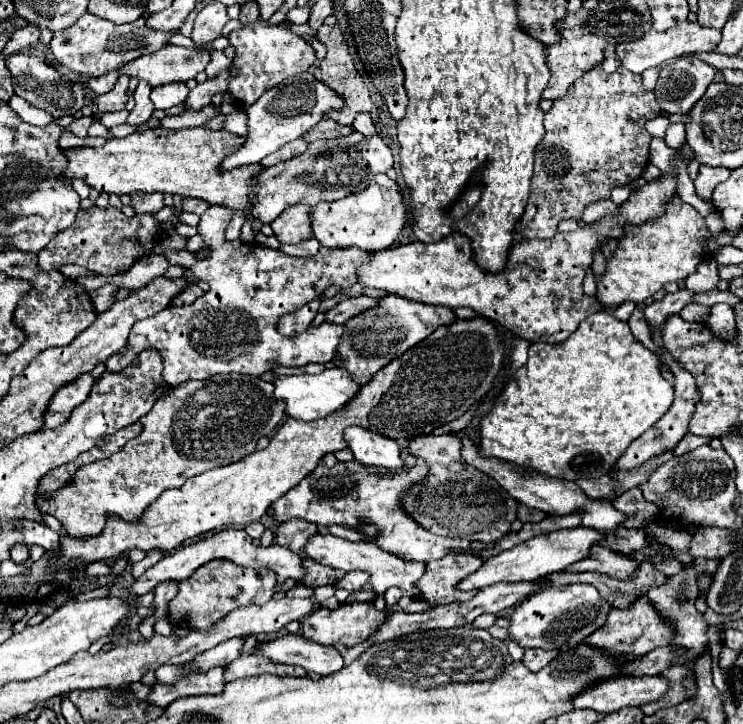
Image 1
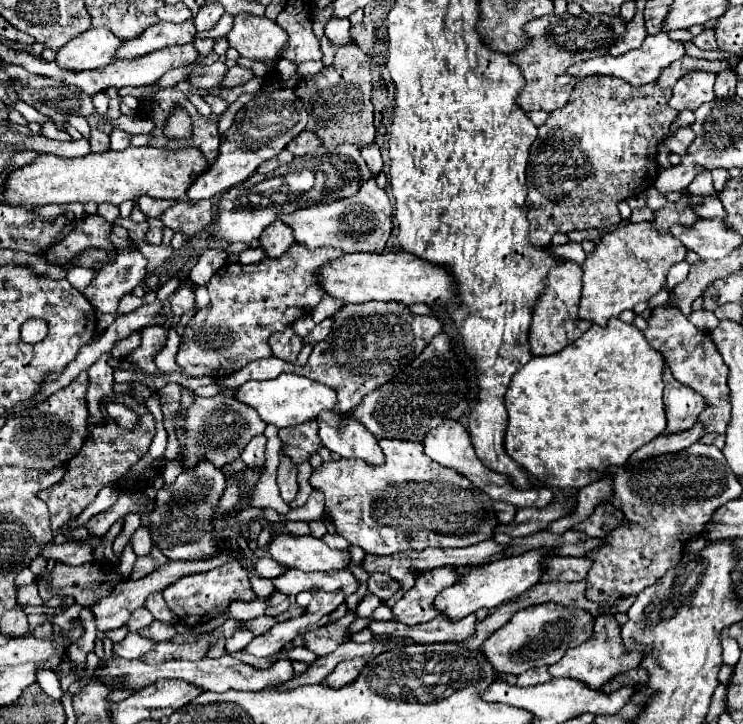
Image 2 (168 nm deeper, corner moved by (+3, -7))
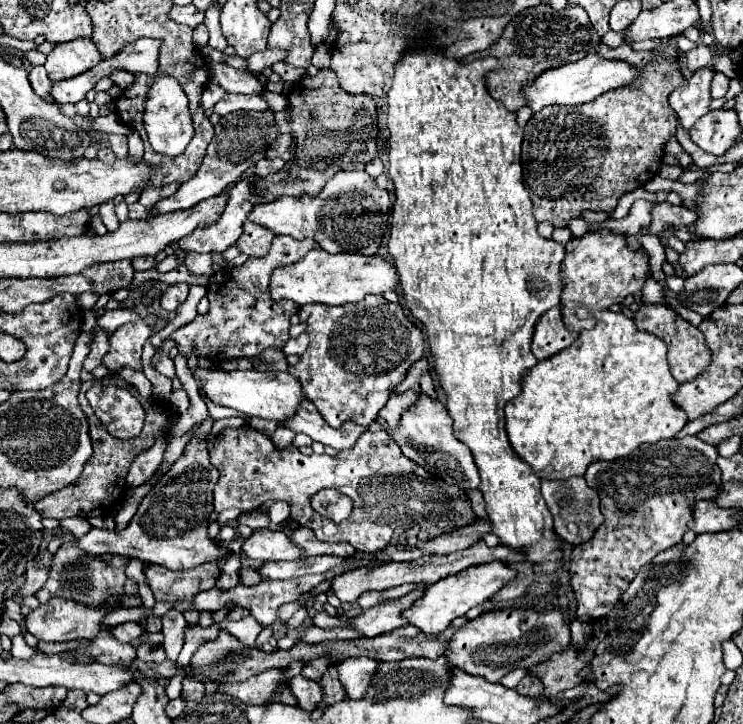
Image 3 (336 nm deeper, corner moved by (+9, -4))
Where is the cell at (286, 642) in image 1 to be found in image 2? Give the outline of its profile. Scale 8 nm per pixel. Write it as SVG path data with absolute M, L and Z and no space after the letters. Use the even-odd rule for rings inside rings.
M359 658L345 660L327 676L325 684L331 686L331 688L343 688L343 686L351 684L353 680L357 680L357 676L363 670L363 666L365 666L365 660L359 660Z

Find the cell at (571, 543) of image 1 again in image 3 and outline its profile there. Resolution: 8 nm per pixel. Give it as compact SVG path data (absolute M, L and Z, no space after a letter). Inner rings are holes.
M491 561L491 563L483 563L483 565L473 565L469 569L463 569L461 573L445 577L441 583L429 585L425 589L425 595L421 599L417 599L405 611L405 617L409 619L411 625L421 629L423 633L437 635L437 633L445 631L455 617L465 615L475 605L487 603L501 587L505 587L515 577L517 577L517 571L507 567L507 563L503 563L503 561Z

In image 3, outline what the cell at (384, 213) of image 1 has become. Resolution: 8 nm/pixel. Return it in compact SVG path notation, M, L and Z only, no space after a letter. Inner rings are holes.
M365 171L337 173L317 197L279 197L271 203L257 205L249 221L271 229L275 235L289 235L293 239L315 239L321 249L329 253L361 253L375 255L387 229L389 193L379 189L375 179Z

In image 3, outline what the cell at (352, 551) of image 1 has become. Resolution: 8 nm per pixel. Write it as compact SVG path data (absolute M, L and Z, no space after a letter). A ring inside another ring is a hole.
M275 529L253 531L253 535L243 543L243 551L249 559L257 561L295 561L303 553L285 531Z

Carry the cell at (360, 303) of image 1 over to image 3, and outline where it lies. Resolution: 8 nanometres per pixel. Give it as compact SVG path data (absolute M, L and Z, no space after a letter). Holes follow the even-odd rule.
M303 331L299 337L289 339L289 341L287 341L287 345L283 347L283 351L285 351L287 355L293 355L293 353L303 355L303 353L305 353L305 349L307 349L307 345L309 345L309 335L307 335L307 331Z

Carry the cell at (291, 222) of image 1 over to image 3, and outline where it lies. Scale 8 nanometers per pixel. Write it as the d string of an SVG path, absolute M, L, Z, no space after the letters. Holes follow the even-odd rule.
M247 221L243 225L243 235L241 235L241 241L237 241L237 245L239 245L241 253L245 253L249 257L265 257L269 253L273 239L275 239L275 235L269 229Z

